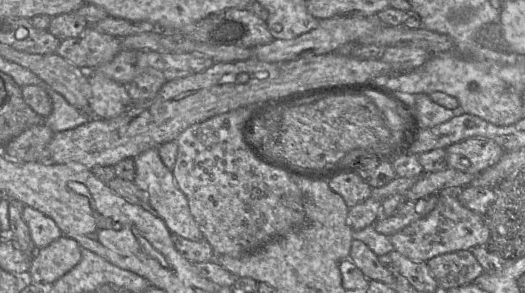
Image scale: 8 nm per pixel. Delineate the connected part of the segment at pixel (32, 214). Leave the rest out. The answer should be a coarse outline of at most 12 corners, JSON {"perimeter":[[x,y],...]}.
{"perimeter":[[30,206],[22,218],[36,249],[63,235],[53,219]]}

